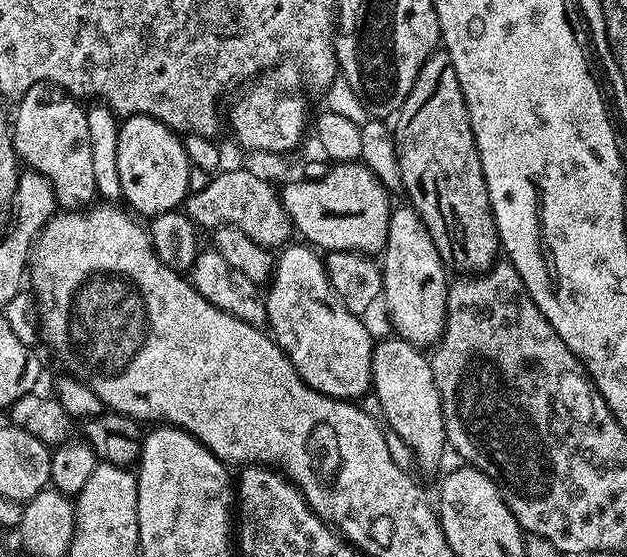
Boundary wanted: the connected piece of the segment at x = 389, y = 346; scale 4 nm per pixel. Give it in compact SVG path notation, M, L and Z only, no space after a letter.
M391 336L385 342L377 341L372 347L372 385L374 396L384 413L387 429L402 436L412 450L415 465L436 466L446 451L444 413L440 393L434 380L431 361L424 358L417 347L399 336Z

